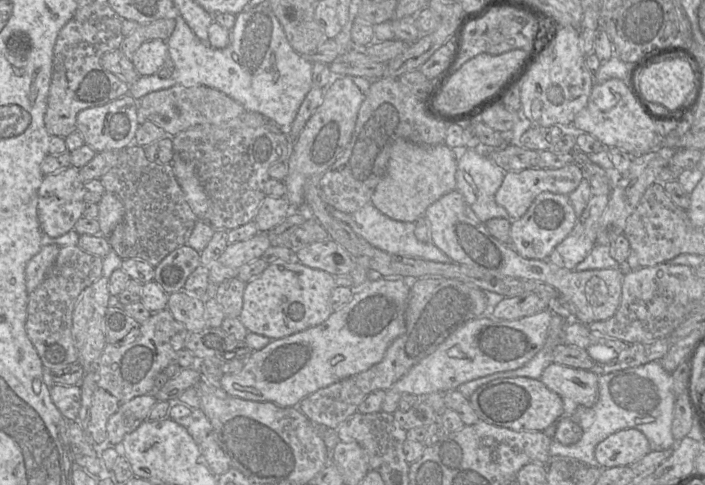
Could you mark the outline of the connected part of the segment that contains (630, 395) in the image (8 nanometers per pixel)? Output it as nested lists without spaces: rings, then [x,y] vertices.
[[[660,361],[600,375],[595,404],[591,407],[580,406],[571,416],[583,430],[583,435],[577,443],[566,446],[553,439],[556,424],[551,424],[542,431],[552,439],[549,448],[550,459],[572,458],[589,466],[602,468],[594,455],[596,446],[611,434],[627,428],[641,431],[647,437],[651,451],[674,448],[678,442],[672,434],[675,401],[672,376],[664,370]]]

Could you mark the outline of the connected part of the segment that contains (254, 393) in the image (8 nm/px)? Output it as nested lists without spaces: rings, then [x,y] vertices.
[[[372,276],[366,281],[363,286],[354,289],[351,300],[339,310],[332,312],[328,319],[320,325],[306,329],[304,331],[286,336],[284,338],[272,340],[264,348],[253,351],[249,357],[246,358],[243,369],[237,374],[224,374],[221,378],[222,389],[230,396],[239,397],[245,400],[252,400],[258,402],[272,402],[281,407],[298,407],[299,403],[305,397],[313,394],[321,388],[325,388],[333,383],[339,382],[345,378],[354,376],[364,372],[379,363],[389,347],[389,345],[400,335],[405,332],[405,311],[407,308],[408,297],[410,293],[410,280],[415,279],[386,279],[382,276]]]

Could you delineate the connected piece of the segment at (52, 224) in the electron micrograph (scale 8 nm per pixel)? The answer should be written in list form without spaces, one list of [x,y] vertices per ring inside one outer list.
[[[69,166],[55,173],[43,176],[38,189],[37,215],[40,228],[50,237],[59,237],[74,229],[76,222],[83,216],[84,183],[79,169]]]

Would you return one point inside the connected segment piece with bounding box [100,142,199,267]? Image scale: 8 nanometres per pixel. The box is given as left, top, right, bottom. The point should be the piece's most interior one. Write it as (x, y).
(158, 219)

